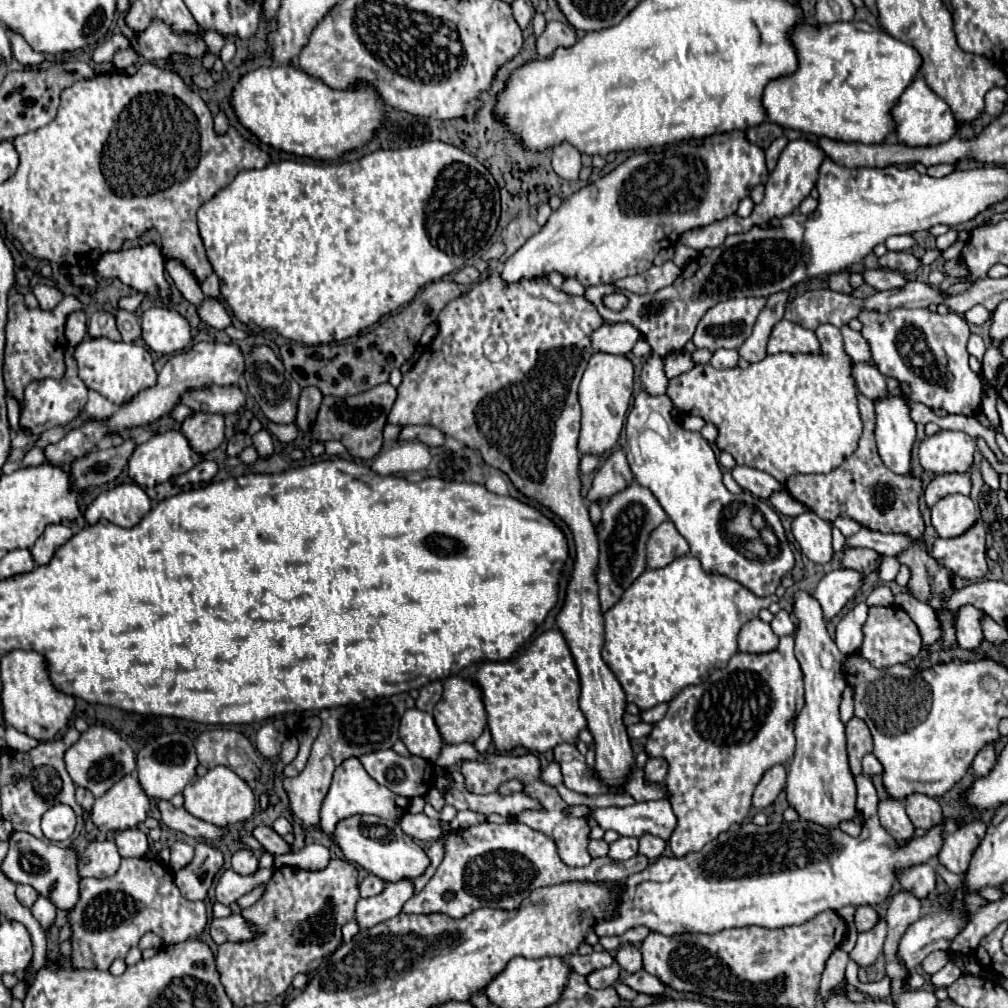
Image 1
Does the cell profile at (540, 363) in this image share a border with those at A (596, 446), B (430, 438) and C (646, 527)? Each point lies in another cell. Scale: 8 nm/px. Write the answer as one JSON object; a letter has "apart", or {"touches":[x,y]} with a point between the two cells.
{"A":{"touches":[579,403]},"B":{"touches":[428,425]},"C":{"touches":[595,575]}}

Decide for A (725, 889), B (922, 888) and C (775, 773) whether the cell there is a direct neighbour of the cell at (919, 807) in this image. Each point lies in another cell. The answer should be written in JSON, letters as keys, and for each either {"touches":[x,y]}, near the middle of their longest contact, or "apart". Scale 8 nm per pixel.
{"A":{"touches":[933,825]},"B":"apart","C":"apart"}

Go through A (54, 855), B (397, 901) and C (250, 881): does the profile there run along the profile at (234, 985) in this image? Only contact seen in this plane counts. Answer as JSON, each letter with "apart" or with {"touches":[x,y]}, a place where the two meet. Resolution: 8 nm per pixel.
{"A":"apart","B":{"touches":[355,907]},"C":{"touches":[270,877]}}

